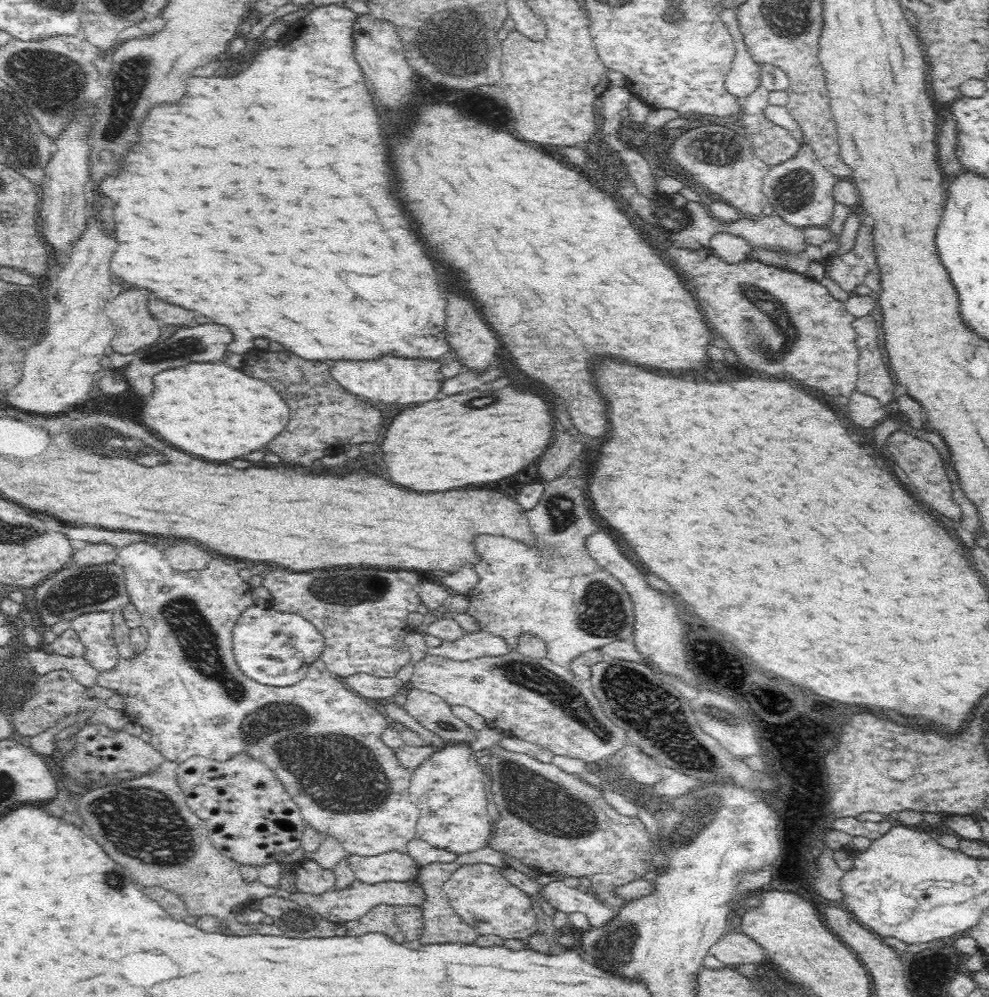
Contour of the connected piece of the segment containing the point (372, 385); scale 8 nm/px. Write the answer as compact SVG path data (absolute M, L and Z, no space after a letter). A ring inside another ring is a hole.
M384 358L368 364L336 362L330 369L332 378L350 394L376 400L372 404L419 404L436 398L445 376L440 372L440 361L432 359Z

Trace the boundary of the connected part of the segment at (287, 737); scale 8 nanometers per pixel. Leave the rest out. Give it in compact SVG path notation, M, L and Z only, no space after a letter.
M134 542L128 544L124 548L117 549L119 566L124 573L124 583L129 594L129 602L134 609L140 613L142 617L142 626L148 632L148 643L144 650L136 651L132 658L123 658L121 655L117 658L113 667L107 669L95 669L95 683L97 686L114 690L122 702L124 702L123 713L128 716L131 722L144 727L146 731L151 733L151 745L163 756L163 760L172 762L183 761L186 756L200 754L200 756L208 756L208 758L226 758L230 754L234 754L232 750L240 750L244 748L250 756L266 762L268 768L272 768L287 791L293 796L295 803L299 805L301 816L305 822L310 822L314 826L320 828L315 829L323 838L324 836L334 836L340 844L345 848L345 852L349 855L375 855L388 849L396 849L407 854L406 842L416 838L416 821L418 820L419 810L412 804L408 798L408 782L410 782L410 769L404 766L398 760L395 751L384 744L382 733L390 725L388 717L384 717L384 712L380 712L380 708L376 708L376 704L368 704L369 700L356 695L342 679L335 677L324 666L321 660L310 664L307 675L298 684L287 687L273 687L260 684L255 680L249 679L239 668L236 668L231 649L231 630L236 624L237 617L243 608L255 604L252 596L253 588L239 576L236 570L236 564L232 564L232 560L208 560L208 564L204 564L204 568L188 568L184 572L180 572L170 566L161 549L144 542Z

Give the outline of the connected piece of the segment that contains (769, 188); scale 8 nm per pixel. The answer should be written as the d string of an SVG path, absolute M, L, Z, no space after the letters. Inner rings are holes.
M802 142L797 146L793 157L769 165L760 190L767 196L774 214L781 216L788 224L797 228L808 225L825 227L835 206L832 192L838 180L840 179L829 171L828 166L824 166L824 162L814 155L812 147Z

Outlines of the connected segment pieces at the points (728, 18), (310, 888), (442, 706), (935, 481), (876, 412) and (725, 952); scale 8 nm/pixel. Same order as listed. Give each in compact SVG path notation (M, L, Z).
M722 8L720 19L728 28L728 32L733 38L736 52L733 54L732 67L726 74L724 88L730 95L736 98L748 96L760 86L761 67L747 51L744 36L738 28L738 18L736 10Z
M303 857L290 864L290 872L296 878L294 886L302 893L318 894L335 886L333 870L322 867L311 858Z
M411 687L409 689L404 692L403 708L426 729L451 742L477 736L477 730L457 718L442 698Z
M892 432L888 438L886 438L886 446L890 450L890 454L896 458L898 466L904 470L906 478L910 480L910 484L916 488L918 492L918 498L922 502L926 502L928 506L936 508L938 512L942 512L944 516L950 516L950 518L958 518L958 510L956 510L956 504L950 502L950 482L948 482L948 476L946 476L946 468L942 464L942 458L936 454L934 448L930 448L926 442L920 442L904 432Z
M856 391L848 398L848 414L846 416L862 428L872 428L876 422L886 420L888 418L886 414L888 414L886 406L873 396Z
M741 930L726 931L709 948L709 952L726 966L738 963L762 963L762 960L767 960L767 954L760 944Z

